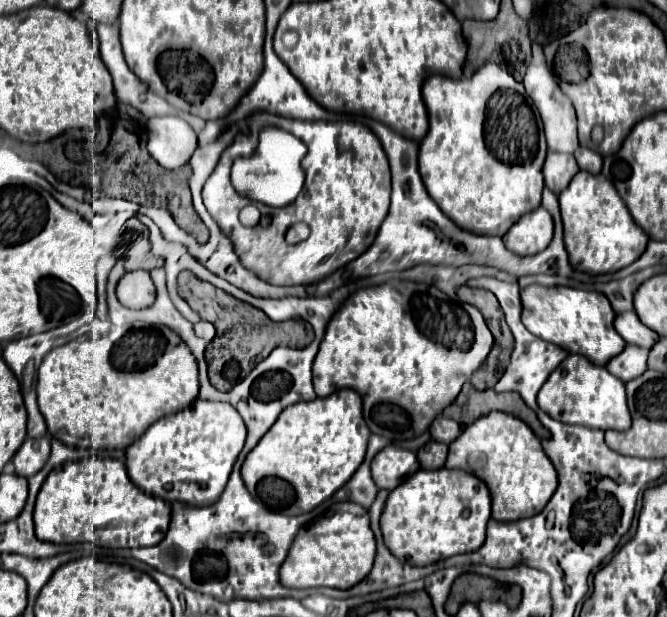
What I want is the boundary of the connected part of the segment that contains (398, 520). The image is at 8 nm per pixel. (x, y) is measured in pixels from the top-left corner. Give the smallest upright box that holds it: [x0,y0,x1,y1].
[380,470,490,566]

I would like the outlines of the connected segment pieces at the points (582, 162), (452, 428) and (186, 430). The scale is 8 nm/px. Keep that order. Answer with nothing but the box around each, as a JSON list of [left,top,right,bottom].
[[574,148,602,174],[430,416,462,444],[126,400,246,506]]

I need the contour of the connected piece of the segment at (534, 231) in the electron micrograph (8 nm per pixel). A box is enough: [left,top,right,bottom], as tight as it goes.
[504,208,552,256]

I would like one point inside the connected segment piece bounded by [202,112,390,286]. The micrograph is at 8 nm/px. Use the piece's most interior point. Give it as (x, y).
(346, 195)

